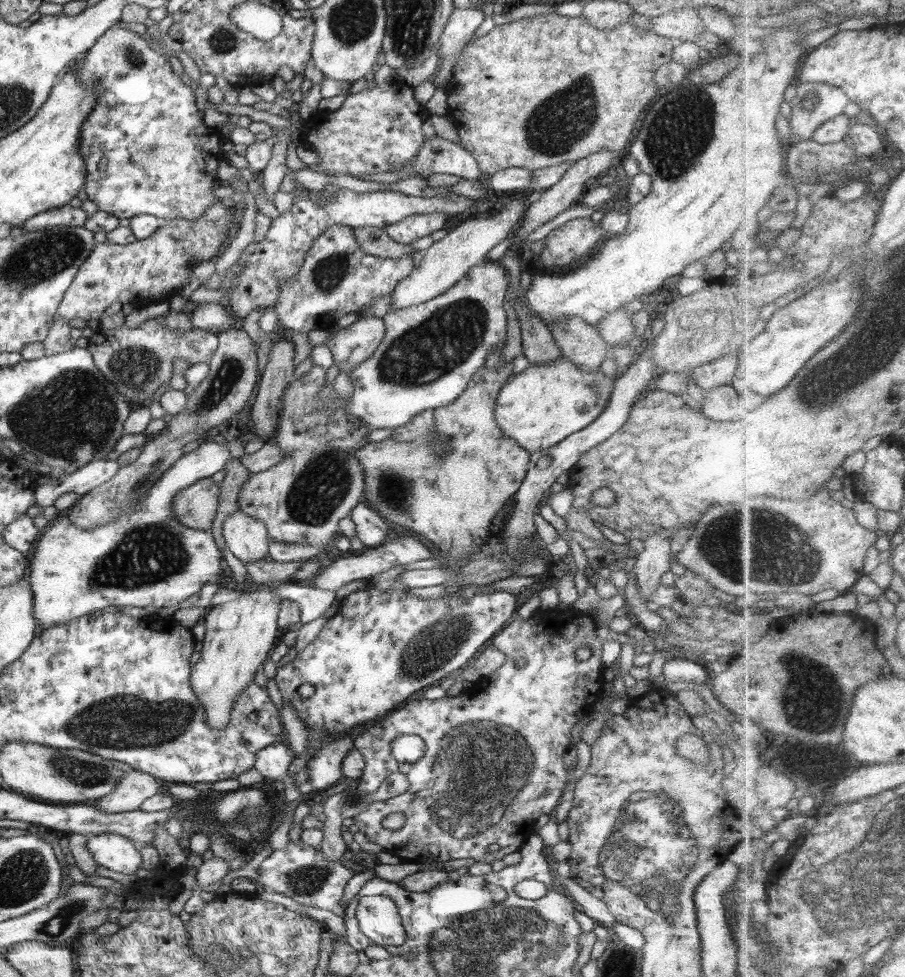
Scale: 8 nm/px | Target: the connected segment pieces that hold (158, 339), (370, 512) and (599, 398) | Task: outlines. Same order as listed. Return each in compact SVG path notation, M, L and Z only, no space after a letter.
M158 317L147 319L137 328L129 328L124 324L121 328L110 329L99 324L96 330L87 334L87 349L92 353L96 366L117 386L118 392L132 407L149 405L158 388L172 378L176 360L186 360L192 365L202 362L208 364L219 345L217 333L200 329L190 329L183 334L174 332Z
M365 501L359 502L349 518L356 523L356 535L364 543L364 549L384 545L390 524Z
M560 357L544 365L530 365L523 372L510 376L500 392L495 404L495 418L498 427L506 437L514 439L523 449L528 452L538 452L568 438L575 432L592 424L606 408L610 394L612 394L616 375L606 376L600 367L590 372L578 369L568 357Z

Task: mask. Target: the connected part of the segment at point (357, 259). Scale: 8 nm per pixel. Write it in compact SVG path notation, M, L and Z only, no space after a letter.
M332 224L330 228L322 230L310 247L300 270L280 284L278 300L272 307L285 328L307 334L316 329L329 330L328 326L338 318L361 313L381 296L390 295L413 268L410 255L380 258L364 253L351 226Z

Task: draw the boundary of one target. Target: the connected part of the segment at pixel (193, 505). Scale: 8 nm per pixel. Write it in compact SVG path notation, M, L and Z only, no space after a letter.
M209 477L179 491L173 499L173 514L178 522L195 530L209 531L217 514L219 486Z

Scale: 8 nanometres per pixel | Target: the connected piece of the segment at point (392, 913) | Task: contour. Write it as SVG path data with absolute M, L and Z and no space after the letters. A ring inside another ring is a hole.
M381 896L362 897L355 916L360 930L376 945L389 948L406 942L399 910L391 899Z

